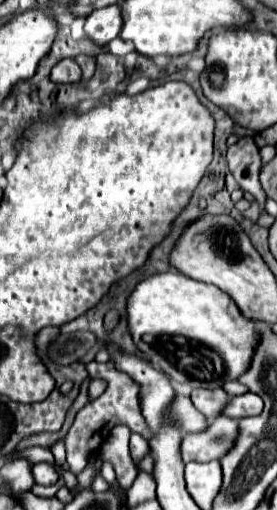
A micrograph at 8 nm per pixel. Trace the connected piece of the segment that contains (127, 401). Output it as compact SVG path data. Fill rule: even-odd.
M90 362L86 364L86 372L90 378L102 378L108 382L108 388L102 396L98 396L96 400L88 402L86 408L82 408L78 414L76 414L76 420L72 424L72 428L68 430L66 434L66 462L70 466L70 472L72 474L80 474L84 468L86 468L86 456L90 452L98 452L100 444L106 440L108 432L118 426L118 424L126 424L132 432L138 432L142 434L144 438L148 438L150 430L140 414L140 404L138 404L138 386L136 382L128 376L128 374L122 374L118 372L116 368L112 368L114 364L112 362L106 362L106 364L98 364L98 362Z

